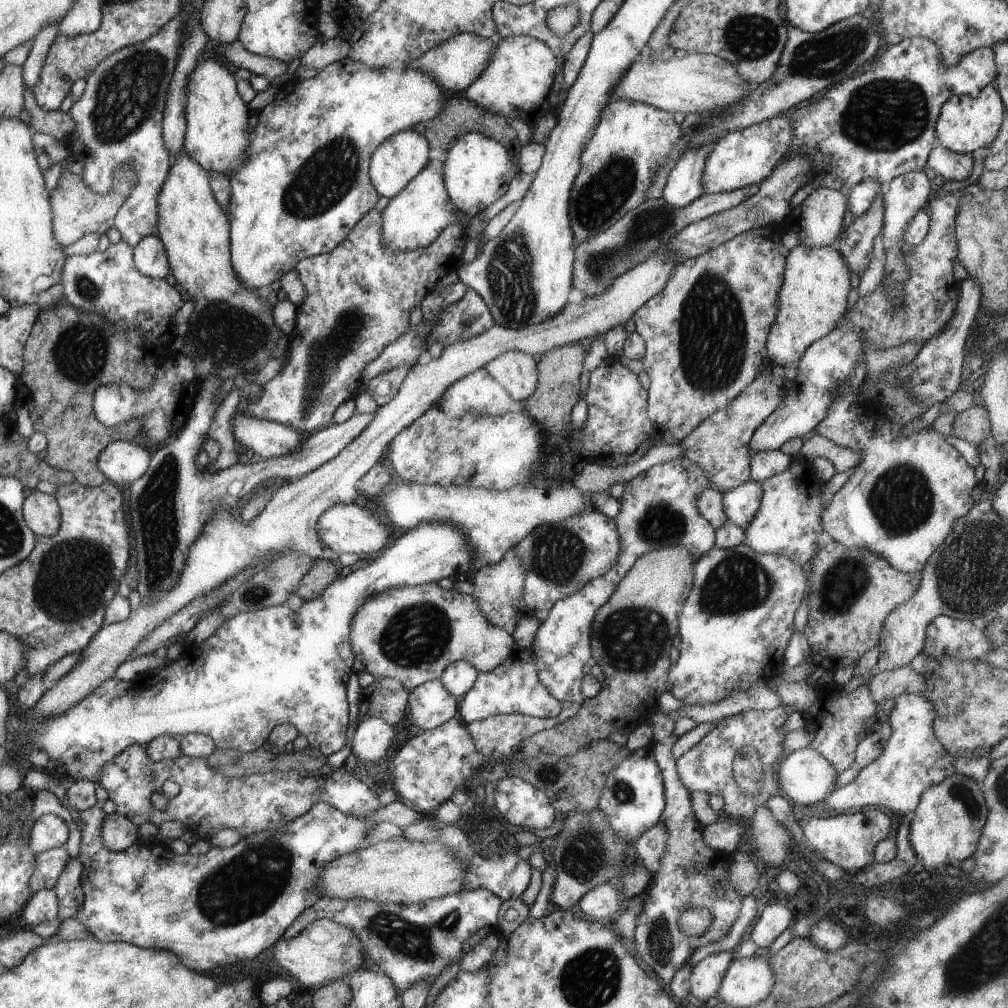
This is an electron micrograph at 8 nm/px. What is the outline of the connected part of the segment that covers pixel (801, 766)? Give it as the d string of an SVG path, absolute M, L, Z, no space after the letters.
M810 746L785 755L780 760L777 771L781 794L795 807L799 804L816 804L824 801L837 789L837 776L840 774L827 758Z

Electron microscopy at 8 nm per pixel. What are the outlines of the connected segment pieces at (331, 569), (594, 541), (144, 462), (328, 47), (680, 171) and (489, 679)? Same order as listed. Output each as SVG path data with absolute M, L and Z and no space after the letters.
M327 555L316 559L312 570L310 570L297 592L297 595L304 601L311 601L318 598L323 590L330 586L340 576L336 566Z
M593 509L576 514L567 521L540 525L514 548L527 570L523 590L524 610L526 615L536 616L541 623L556 602L611 569L619 557L621 540L615 520Z
M132 441L113 442L102 449L98 458L100 472L116 484L138 481L150 466L150 452L132 444Z
M340 36L335 39L322 39L311 46L301 58L304 68L323 69L336 61L341 61L351 52L351 45Z
M714 142L714 144L708 144L704 146L704 148L699 146L688 147L677 158L677 161L670 169L663 190L664 200L669 205L672 205L673 207L683 207L684 205L689 205L691 202L694 202L699 196L702 196L704 191L702 177L704 176L705 162L715 144L716 142Z
M516 646L502 664L487 673L480 673L474 686L460 699L458 718L467 724L494 715L530 715L547 719L560 714L561 702L540 682L533 658L526 647Z

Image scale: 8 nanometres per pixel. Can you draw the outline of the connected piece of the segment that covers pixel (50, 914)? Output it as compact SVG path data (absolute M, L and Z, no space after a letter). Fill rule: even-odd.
M42 889L35 892L29 899L20 917L30 926L40 925L41 922L56 919L60 913L59 897L54 889Z

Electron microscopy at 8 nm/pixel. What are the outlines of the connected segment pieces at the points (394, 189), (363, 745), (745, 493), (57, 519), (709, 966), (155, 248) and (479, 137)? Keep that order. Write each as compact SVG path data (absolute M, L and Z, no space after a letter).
M408 129L388 138L375 150L370 162L370 177L380 195L393 199L402 193L430 162L430 146L426 137L413 129Z
M378 717L366 718L355 728L351 752L356 760L376 762L384 759L392 750L394 727Z
M752 480L723 493L728 520L745 530L758 512L762 495L761 483Z
M32 490L23 504L23 517L39 537L51 537L62 526L62 510L55 495Z
M722 951L712 953L691 968L690 992L700 1000L710 1000L717 996L718 989L728 967L734 960L734 953Z
M158 235L144 237L134 247L134 259L140 272L149 277L164 279L168 274L169 260Z
M476 131L458 137L447 153L444 166L445 186L457 209L469 217L476 217L504 196L510 182L519 173L519 167L515 165L506 146Z

